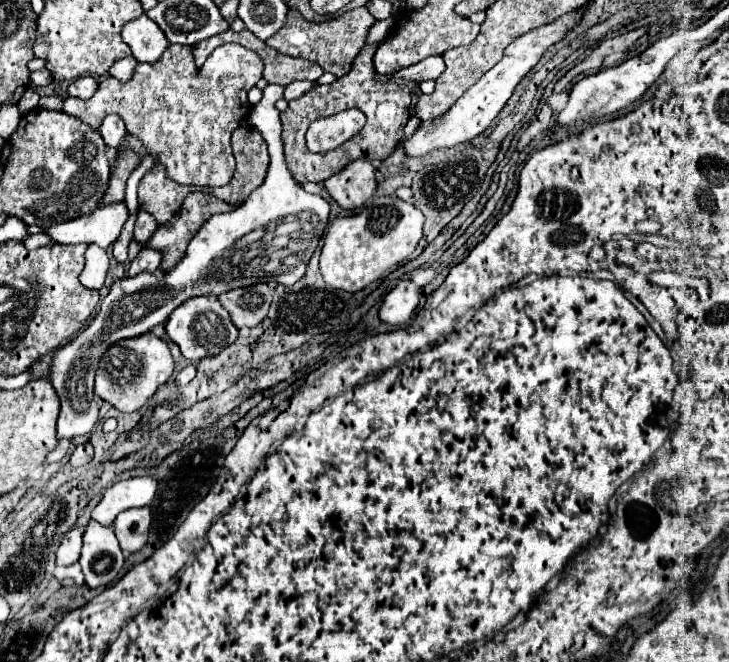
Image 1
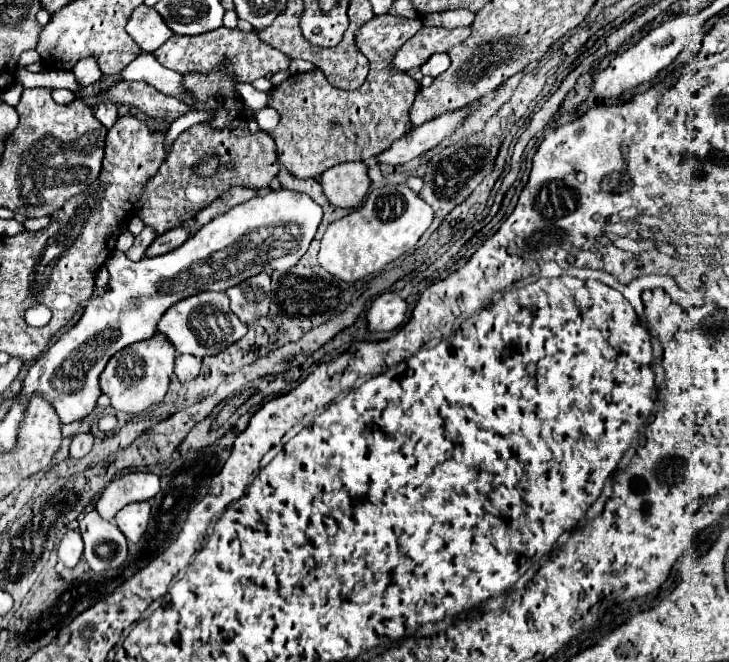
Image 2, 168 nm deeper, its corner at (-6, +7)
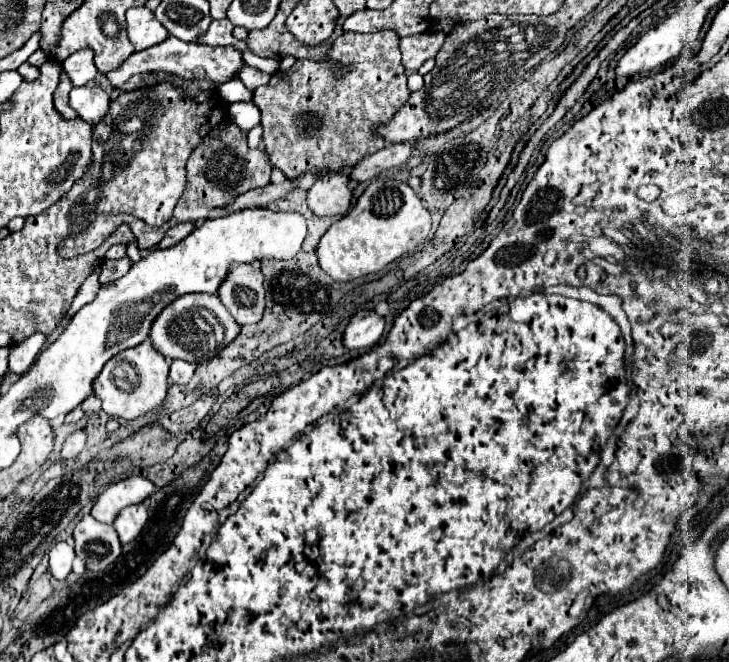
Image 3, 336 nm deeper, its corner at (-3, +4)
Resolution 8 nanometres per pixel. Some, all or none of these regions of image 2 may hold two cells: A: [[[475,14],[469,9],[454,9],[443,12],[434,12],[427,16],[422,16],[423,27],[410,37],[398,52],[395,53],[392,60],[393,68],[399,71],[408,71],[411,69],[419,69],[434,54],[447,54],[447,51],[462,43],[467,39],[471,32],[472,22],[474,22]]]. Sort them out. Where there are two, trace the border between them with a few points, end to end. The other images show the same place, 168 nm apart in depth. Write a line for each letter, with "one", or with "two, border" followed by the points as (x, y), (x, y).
A: two, border (423, 25), (438, 25), (447, 28), (470, 26)

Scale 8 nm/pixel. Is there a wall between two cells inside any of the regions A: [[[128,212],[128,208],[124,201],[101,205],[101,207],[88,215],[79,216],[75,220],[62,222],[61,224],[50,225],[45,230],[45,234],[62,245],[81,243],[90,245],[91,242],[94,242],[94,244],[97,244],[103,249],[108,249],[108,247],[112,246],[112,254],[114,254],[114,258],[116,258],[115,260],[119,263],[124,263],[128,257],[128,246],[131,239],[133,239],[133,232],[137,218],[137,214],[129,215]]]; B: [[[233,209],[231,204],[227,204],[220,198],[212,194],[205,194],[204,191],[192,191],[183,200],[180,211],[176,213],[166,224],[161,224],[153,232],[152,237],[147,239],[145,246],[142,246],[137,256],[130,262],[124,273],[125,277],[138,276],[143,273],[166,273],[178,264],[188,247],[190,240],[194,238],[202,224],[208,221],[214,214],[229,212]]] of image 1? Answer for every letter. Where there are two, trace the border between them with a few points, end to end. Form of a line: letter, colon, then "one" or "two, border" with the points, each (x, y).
A: two, border (129, 215), (121, 230), (112, 245)
B: two, border (144, 246), (155, 249), (161, 255), (157, 272)

